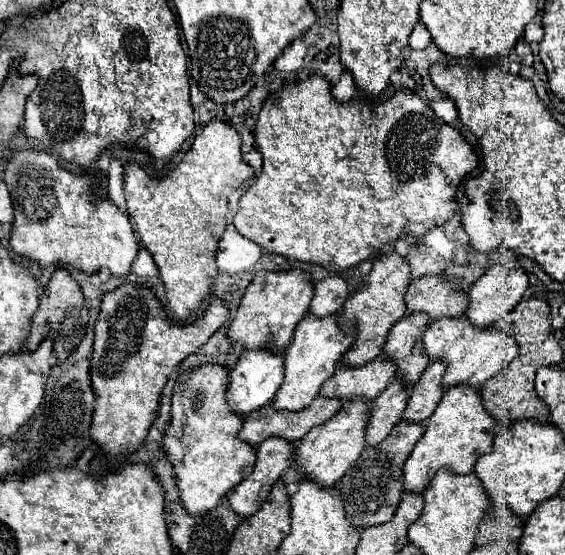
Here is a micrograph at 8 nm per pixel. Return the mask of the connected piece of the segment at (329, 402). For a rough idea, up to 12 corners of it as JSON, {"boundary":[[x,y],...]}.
{"boundary":[[316,396],[298,412],[272,402],[246,416],[240,436],[252,446],[270,436],[302,440],[340,410],[340,398]]}

